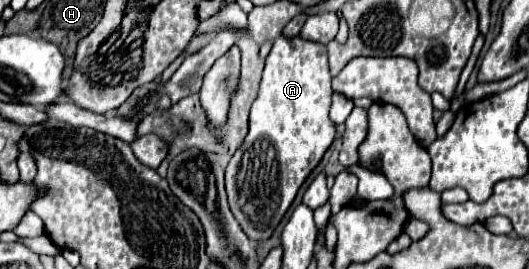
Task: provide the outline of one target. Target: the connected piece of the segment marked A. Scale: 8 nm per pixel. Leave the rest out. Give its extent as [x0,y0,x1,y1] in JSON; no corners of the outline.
[226,35,336,241]

